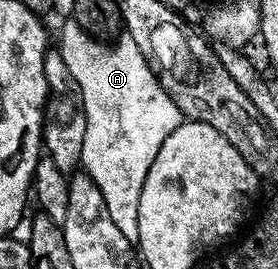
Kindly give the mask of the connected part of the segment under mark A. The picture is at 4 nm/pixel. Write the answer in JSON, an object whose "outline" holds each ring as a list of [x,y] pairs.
{"outline":[[[73,19],[63,20],[61,24],[62,42],[56,45],[56,49],[61,53],[72,78],[80,85],[84,115],[87,116],[81,168],[100,189],[104,204],[117,229],[130,242],[137,242],[140,231],[140,191],[144,191],[148,167],[152,167],[152,159],[156,159],[156,151],[160,151],[164,139],[168,139],[168,135],[172,135],[172,131],[182,125],[182,112],[180,107],[176,107],[176,103],[172,103],[168,91],[164,91],[159,81],[151,80],[151,85],[146,82],[146,77],[154,77],[154,66],[147,61],[140,47],[136,47],[136,39],[122,35],[117,38],[119,41],[115,45],[105,45],[105,40],[90,34]]]}

